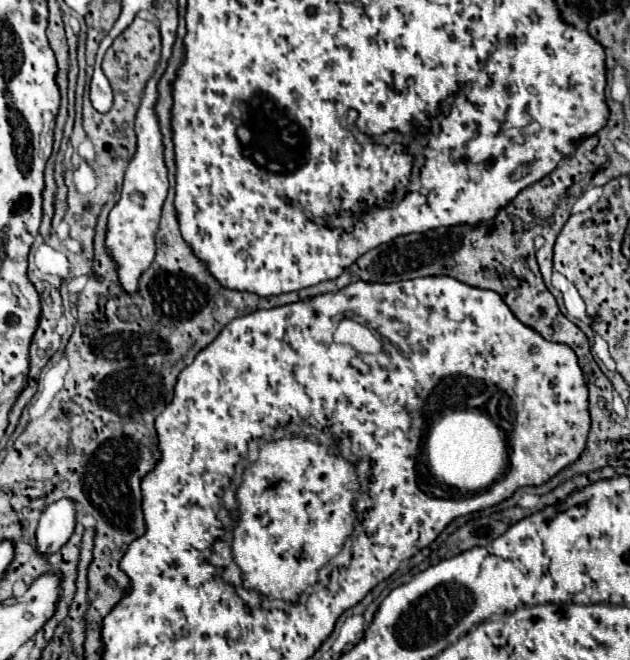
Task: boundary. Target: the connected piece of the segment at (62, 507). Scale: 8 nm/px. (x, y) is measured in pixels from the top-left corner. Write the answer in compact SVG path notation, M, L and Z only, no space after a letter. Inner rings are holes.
M62 498L50 504L42 516L36 530L36 550L44 556L58 552L74 532L76 524L76 504Z

